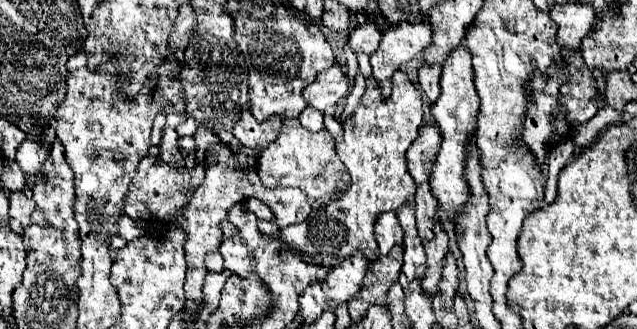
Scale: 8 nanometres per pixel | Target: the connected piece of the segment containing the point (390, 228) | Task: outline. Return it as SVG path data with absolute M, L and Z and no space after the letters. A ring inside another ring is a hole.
M385 211L377 217L377 227L375 227L375 239L379 245L380 254L386 255L393 245L401 245L403 241L403 231L397 221L395 211Z

